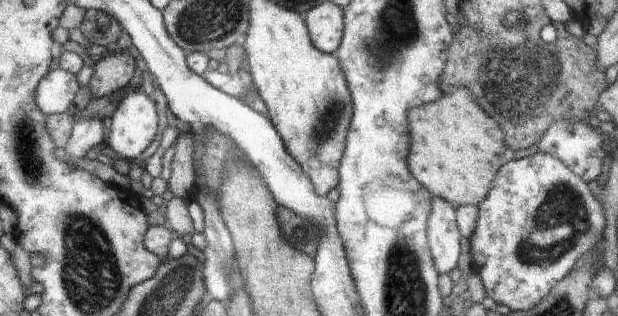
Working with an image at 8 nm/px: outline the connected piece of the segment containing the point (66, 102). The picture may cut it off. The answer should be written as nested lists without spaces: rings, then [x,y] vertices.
[[[55,65],[39,81],[35,95],[37,106],[47,116],[64,113],[73,104],[78,90],[77,77]]]

